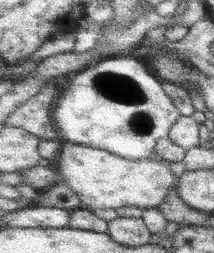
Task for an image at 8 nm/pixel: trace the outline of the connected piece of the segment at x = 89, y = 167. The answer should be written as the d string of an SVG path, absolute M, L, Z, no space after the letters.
M68 142L53 161L53 165L67 184L82 199L84 209L136 206L143 209L159 207L176 187L179 190L181 176L172 173L170 162L148 158L128 160L111 151Z

